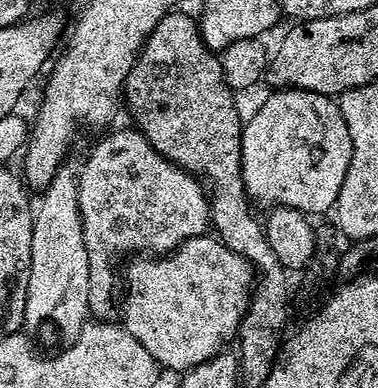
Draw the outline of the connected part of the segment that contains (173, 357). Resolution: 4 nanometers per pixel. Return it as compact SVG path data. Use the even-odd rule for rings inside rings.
M216 236L192 237L168 256L141 255L129 263L129 270L126 273L124 270L123 273L123 300L119 305L119 321L126 331L139 339L139 343L143 343L143 347L147 347L147 351L151 351L158 366L165 368L166 365L167 368L178 371L193 369L222 352L228 346L225 344L228 341L230 344L236 338L237 329L253 295L255 270L251 262L231 251Z

